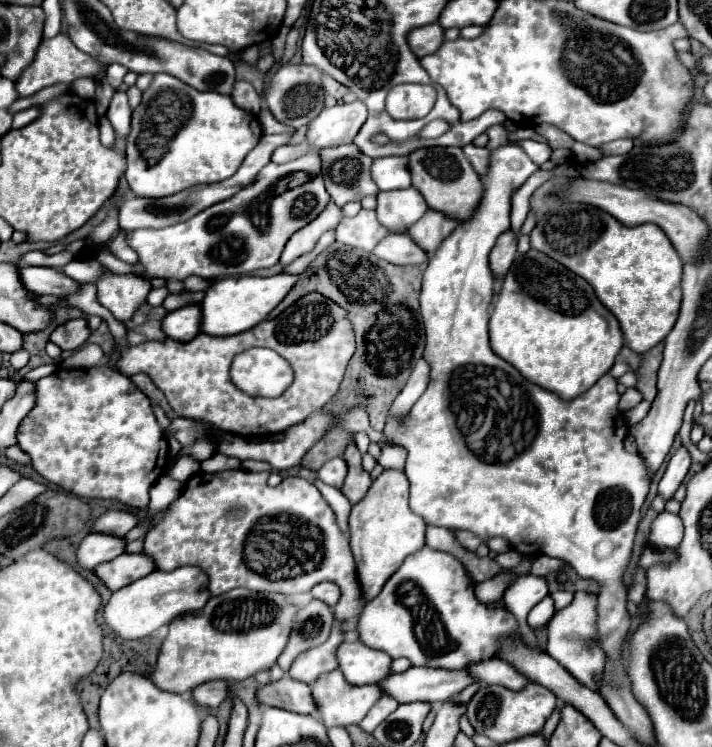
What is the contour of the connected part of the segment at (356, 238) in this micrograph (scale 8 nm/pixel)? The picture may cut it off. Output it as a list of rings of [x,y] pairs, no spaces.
[[[360,210],[358,216],[344,218],[336,228],[336,240],[340,244],[348,244],[366,252],[372,252],[386,234],[390,232],[378,222],[374,210]]]

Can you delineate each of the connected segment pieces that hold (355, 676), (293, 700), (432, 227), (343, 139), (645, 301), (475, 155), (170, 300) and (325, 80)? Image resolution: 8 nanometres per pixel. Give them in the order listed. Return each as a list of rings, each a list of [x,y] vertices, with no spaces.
[[[356,640],[344,642],[344,646],[338,648],[338,662],[340,670],[346,674],[346,680],[362,686],[378,684],[390,676],[392,658],[386,652],[368,648]]]
[[[284,676],[278,682],[266,684],[264,688],[258,690],[258,700],[260,704],[266,706],[276,706],[282,710],[290,710],[296,714],[316,714],[316,702],[312,696],[312,688],[304,682],[298,682],[290,676]]]
[[[428,210],[426,216],[422,216],[414,226],[410,226],[408,236],[428,254],[432,256],[438,246],[454,232],[456,220],[446,218],[444,214],[438,214],[436,210]]]
[[[362,102],[336,104],[324,108],[310,124],[306,132],[308,146],[332,148],[340,144],[350,144],[362,124],[366,122],[366,106]]]
[[[566,202],[560,206],[552,206],[550,212],[546,212],[538,220],[536,228],[530,234],[530,246],[558,260],[562,266],[582,276],[594,288],[598,300],[618,318],[622,334],[626,338],[626,346],[636,354],[644,354],[656,344],[660,344],[674,328],[682,300],[682,260],[670,238],[666,238],[662,228],[658,228],[656,224],[640,224],[630,228],[618,222],[608,212],[602,212],[600,208]]]
[[[473,143],[464,146],[462,150],[464,150],[466,158],[470,160],[470,164],[474,166],[474,170],[480,174],[480,178],[486,176],[486,168],[488,168],[488,164],[490,164],[491,151],[485,147],[478,147]]]
[[[200,291],[195,293],[185,292],[179,295],[169,294],[162,305],[168,312],[171,312],[187,305],[201,303],[205,293],[205,291]]]
[[[322,74],[322,87],[326,93],[332,95],[337,100],[342,100],[348,92],[348,88],[324,74]]]

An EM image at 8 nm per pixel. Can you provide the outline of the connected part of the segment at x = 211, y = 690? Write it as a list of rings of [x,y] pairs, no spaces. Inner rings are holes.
[[[214,680],[214,682],[206,682],[200,684],[194,692],[192,698],[198,706],[206,706],[206,708],[218,708],[230,694],[230,684],[224,680]]]

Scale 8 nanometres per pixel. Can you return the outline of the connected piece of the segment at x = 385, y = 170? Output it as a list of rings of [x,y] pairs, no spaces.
[[[400,156],[376,158],[372,166],[372,178],[380,190],[398,190],[412,186],[408,158],[400,158]]]

